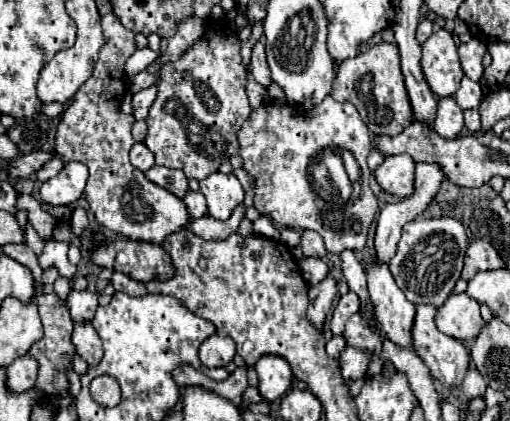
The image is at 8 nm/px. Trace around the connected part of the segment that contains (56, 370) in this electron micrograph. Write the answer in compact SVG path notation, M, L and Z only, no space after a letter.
M51 268L51 270L45 270L43 272L43 278L41 278L41 286L43 286L43 292L39 292L35 296L35 304L39 308L39 316L41 316L41 322L43 322L43 328L45 328L45 334L39 342L35 342L29 350L29 354L39 362L39 376L37 376L37 382L35 382L35 390L39 390L41 394L47 394L47 398L51 398L51 394L59 394L59 398L65 398L69 394L69 380L67 380L67 374L73 370L73 358L77 354L75 350L75 344L71 342L71 334L73 334L73 320L69 316L69 308L67 308L67 302L63 302L55 290L53 290L53 282L57 280L57 270Z

